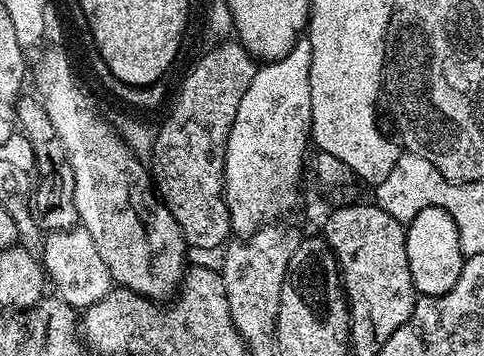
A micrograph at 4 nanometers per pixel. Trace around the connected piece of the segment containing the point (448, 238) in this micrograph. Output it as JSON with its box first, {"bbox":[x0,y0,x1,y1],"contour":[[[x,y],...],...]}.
{"bbox":[405,206,465,298],"contour":[[[430,206],[413,216],[413,220],[406,223],[405,229],[409,272],[413,276],[416,295],[428,298],[449,292],[453,284],[457,284],[465,261],[457,224],[453,224],[453,216],[449,216],[445,208]]]}

